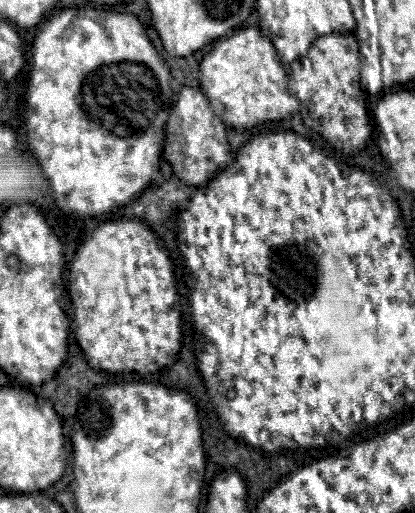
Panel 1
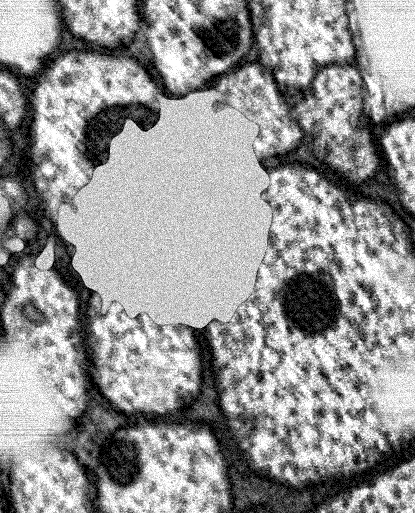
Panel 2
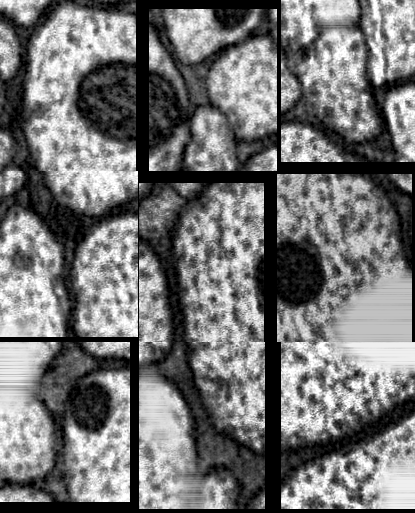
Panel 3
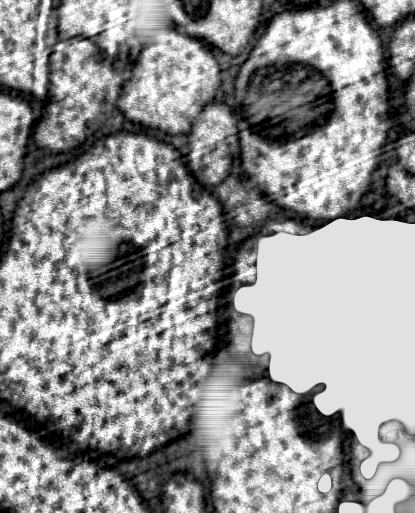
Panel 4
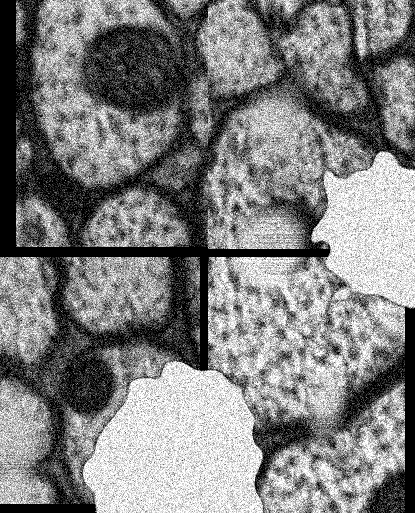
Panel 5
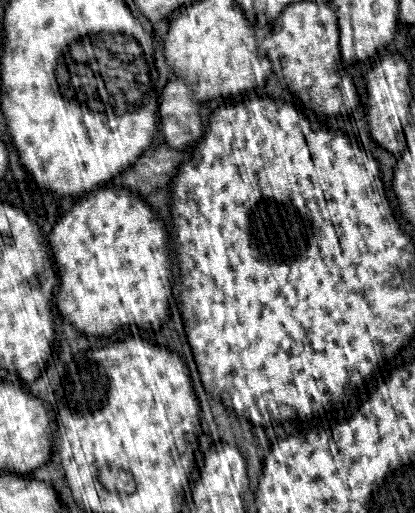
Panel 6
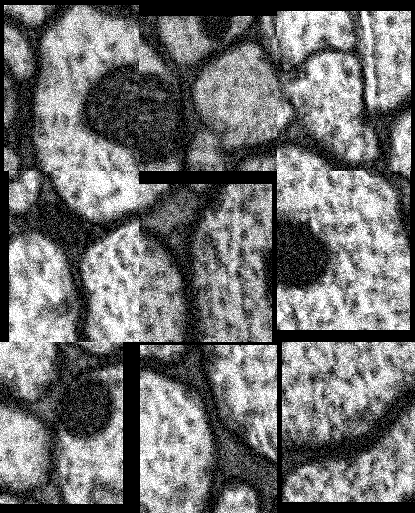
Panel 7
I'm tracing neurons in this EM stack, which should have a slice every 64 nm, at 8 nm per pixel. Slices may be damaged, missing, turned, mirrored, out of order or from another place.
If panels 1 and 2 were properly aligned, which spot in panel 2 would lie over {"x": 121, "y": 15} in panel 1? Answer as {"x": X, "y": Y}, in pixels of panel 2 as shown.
{"x": 120, "y": 58}

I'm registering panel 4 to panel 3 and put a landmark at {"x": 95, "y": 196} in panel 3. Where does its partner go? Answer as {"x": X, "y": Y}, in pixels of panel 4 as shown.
{"x": 318, "y": 201}

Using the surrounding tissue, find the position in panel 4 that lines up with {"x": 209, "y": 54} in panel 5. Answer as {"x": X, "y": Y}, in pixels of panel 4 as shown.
{"x": 191, "y": 88}

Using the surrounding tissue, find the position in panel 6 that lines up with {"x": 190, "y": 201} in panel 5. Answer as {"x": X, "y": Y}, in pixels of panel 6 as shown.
{"x": 162, "y": 204}

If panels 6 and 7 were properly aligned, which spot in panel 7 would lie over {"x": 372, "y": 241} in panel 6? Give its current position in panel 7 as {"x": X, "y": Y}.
{"x": 388, "y": 269}

